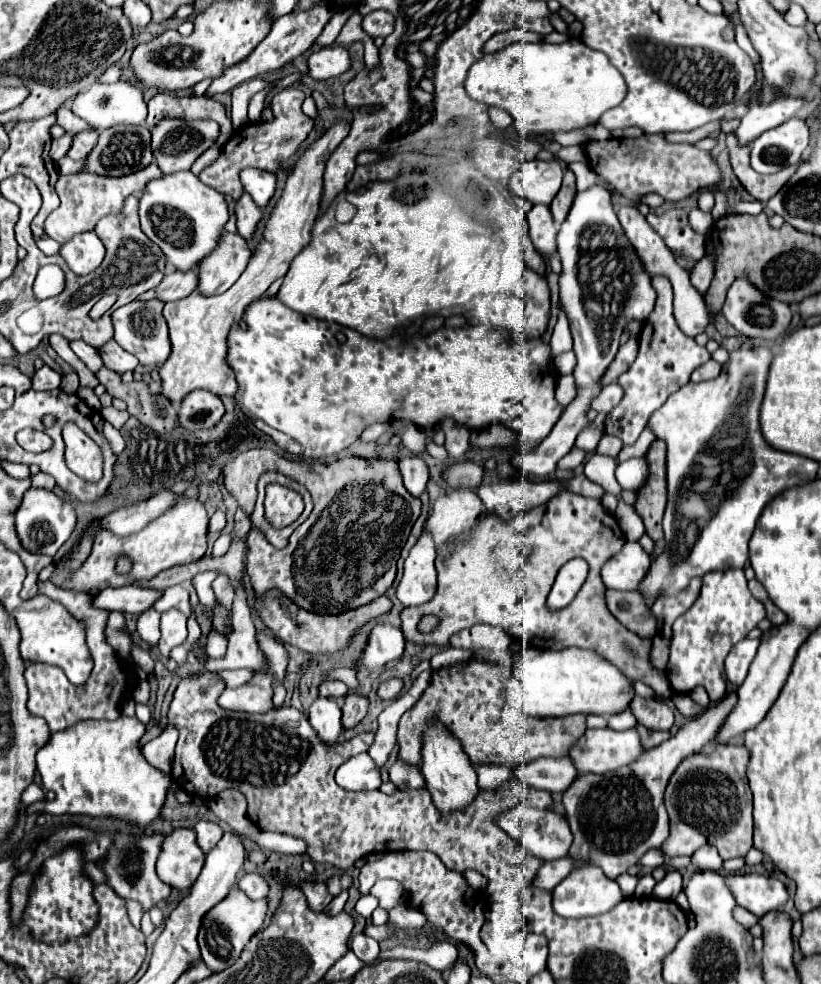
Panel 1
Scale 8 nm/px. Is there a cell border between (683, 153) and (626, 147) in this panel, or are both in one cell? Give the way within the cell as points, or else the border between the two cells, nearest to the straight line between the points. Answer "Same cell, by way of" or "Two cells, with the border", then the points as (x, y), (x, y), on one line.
Same cell, by way of (655, 148)

